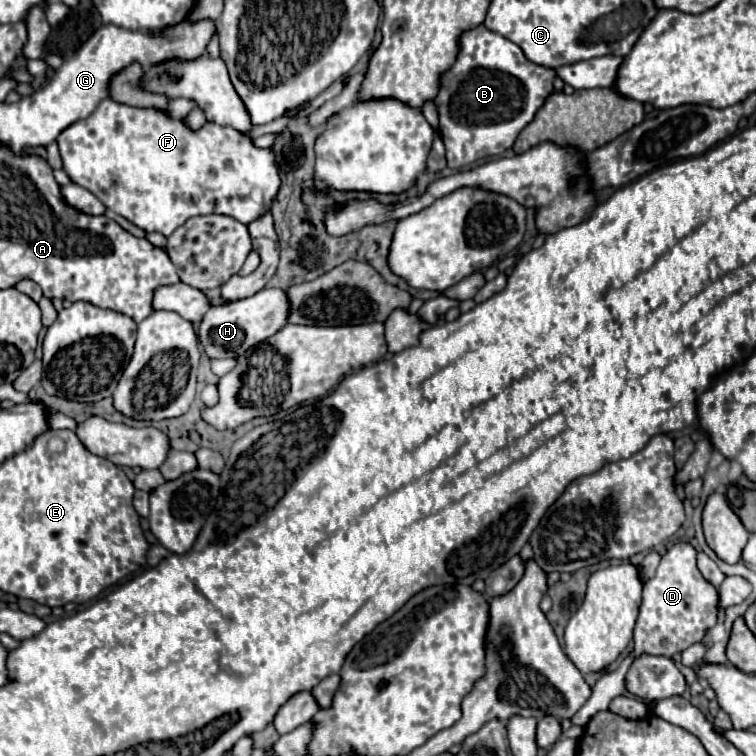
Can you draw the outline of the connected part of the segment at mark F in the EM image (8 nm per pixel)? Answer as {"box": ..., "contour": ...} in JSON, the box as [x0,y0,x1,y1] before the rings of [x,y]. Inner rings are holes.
{"box":[56,99,282,237],"contour":[[[104,99],[90,117],[66,127],[56,141],[64,171],[76,185],[92,191],[108,209],[126,217],[146,233],[158,231],[166,237],[190,217],[208,213],[230,215],[250,225],[272,209],[282,185],[276,151],[272,147],[256,147],[246,133],[216,123],[204,123],[204,127],[192,131],[182,119],[172,119],[166,111],[130,107],[112,99]]]}

